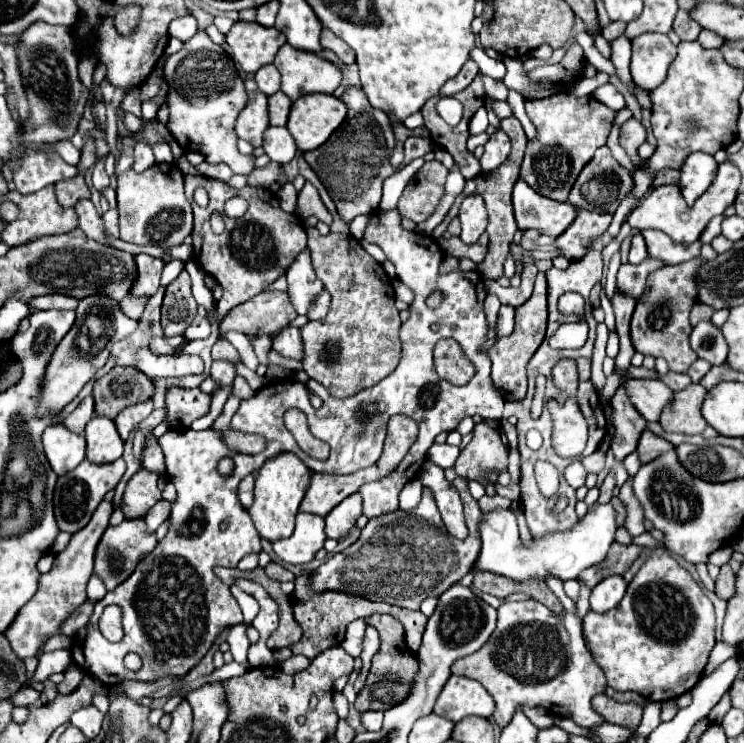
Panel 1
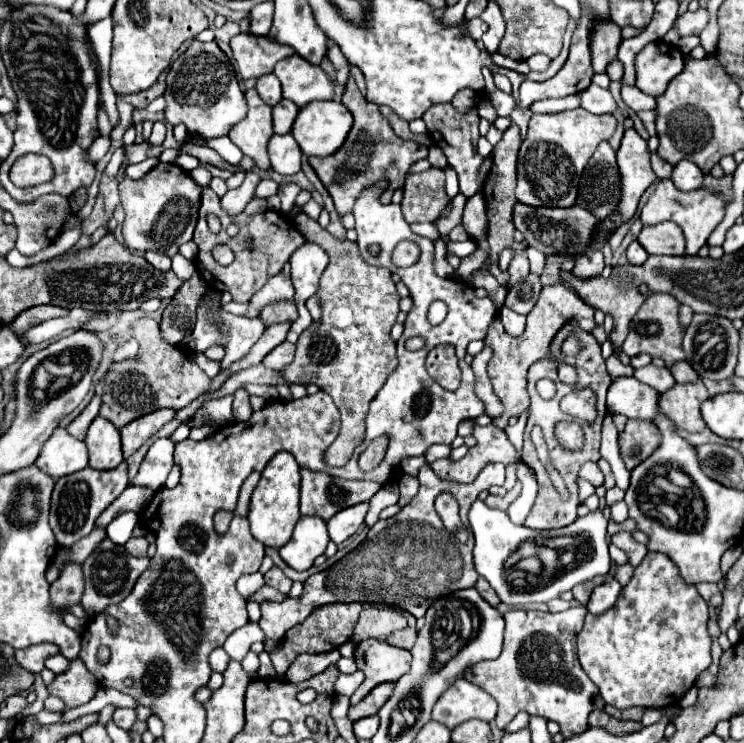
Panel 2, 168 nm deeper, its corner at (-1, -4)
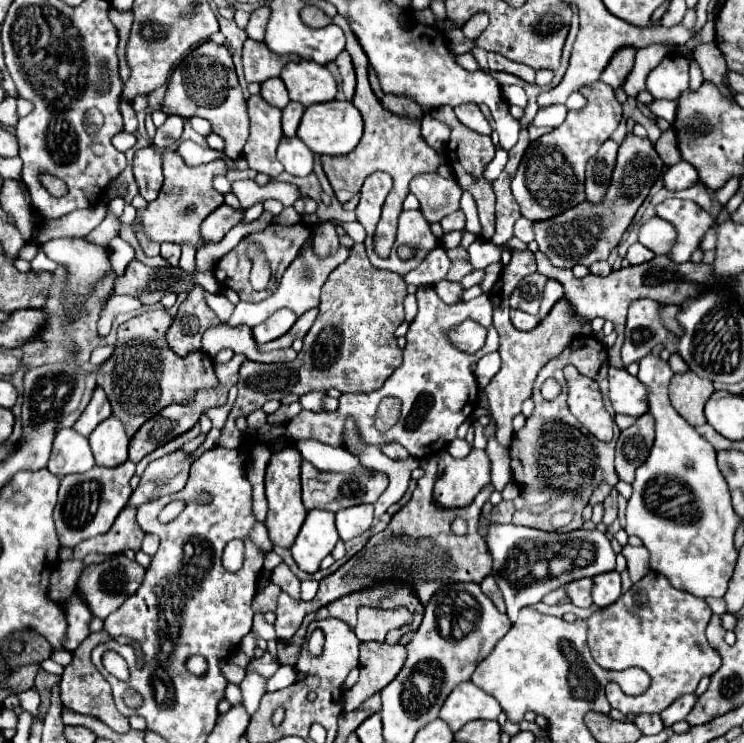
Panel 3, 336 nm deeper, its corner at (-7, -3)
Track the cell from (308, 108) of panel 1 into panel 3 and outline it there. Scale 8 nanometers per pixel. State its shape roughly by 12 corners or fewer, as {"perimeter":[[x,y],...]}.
{"perimeter":[[351,101],[305,109],[297,137],[317,155],[345,155],[363,135]]}

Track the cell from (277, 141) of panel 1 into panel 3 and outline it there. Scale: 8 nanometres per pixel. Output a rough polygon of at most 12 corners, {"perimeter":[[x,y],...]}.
{"perimeter":[[283,137],[277,159],[291,175],[313,171],[313,153],[299,137]]}

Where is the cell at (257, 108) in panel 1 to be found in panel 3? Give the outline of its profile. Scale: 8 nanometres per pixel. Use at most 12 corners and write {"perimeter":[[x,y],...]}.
{"perimeter":[[261,95],[247,105],[251,135],[243,157],[277,177],[275,149],[283,137],[281,109]]}

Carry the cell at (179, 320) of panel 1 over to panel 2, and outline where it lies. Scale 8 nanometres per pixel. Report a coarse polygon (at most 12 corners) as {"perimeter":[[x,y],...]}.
{"perimeter":[[199,274],[183,282],[163,312],[161,338],[177,346],[193,332],[209,286]]}

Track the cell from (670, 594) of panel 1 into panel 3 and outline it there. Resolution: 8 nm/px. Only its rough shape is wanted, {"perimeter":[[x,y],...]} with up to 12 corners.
{"perimeter":[[651,571],[589,617],[603,669],[651,685],[621,713],[661,713],[721,667],[705,599]]}

